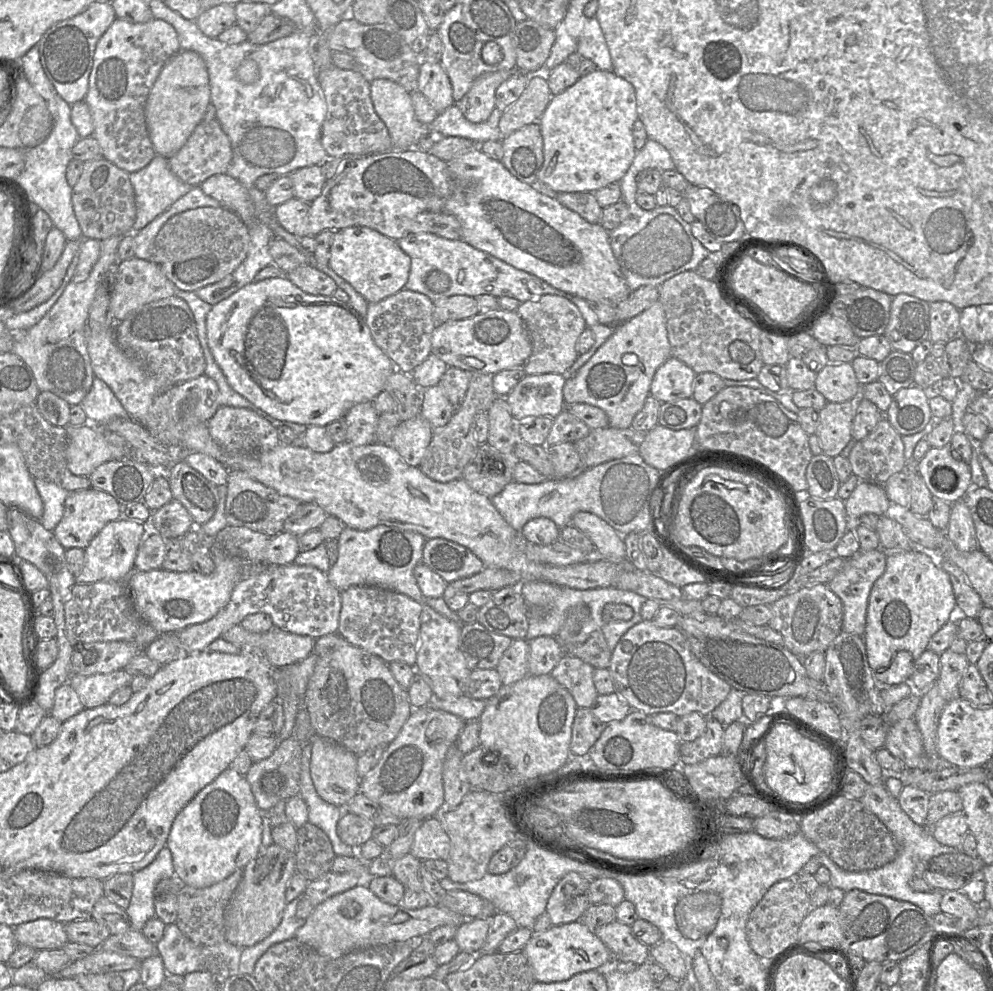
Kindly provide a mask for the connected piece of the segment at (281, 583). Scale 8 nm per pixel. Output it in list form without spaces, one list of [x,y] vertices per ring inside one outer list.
[[[294,563],[267,566],[261,571],[244,576],[234,587],[230,600],[211,619],[187,626],[177,635],[187,654],[204,650],[211,642],[240,624],[250,614],[268,614],[275,627],[298,635],[320,638],[338,633],[341,611],[341,592],[328,580],[327,574],[316,567]]]

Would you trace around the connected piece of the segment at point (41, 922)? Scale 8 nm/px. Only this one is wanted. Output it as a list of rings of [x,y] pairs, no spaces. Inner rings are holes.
[[[39,918],[14,927],[18,945],[27,945],[38,950],[62,949],[68,943],[65,923]]]

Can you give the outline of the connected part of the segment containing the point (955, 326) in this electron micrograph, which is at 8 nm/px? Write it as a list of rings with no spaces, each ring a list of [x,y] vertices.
[[[945,301],[930,303],[929,340],[948,343],[961,334],[961,310]]]

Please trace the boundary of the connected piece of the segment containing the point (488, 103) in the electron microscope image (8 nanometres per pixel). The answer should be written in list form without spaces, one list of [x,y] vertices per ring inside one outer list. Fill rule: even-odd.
[[[518,69],[490,72],[478,77],[469,91],[456,104],[464,117],[472,123],[486,121],[496,108],[496,90]]]

